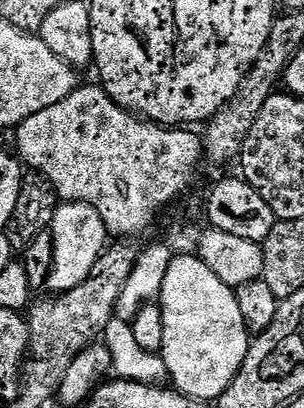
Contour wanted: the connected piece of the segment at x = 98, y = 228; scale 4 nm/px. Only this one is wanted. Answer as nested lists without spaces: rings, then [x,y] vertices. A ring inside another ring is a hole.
[[[62,201],[59,204],[54,210],[49,233],[54,240],[54,258],[48,288],[50,287],[51,294],[61,295],[80,287],[80,283],[88,279],[92,267],[96,267],[96,263],[108,248],[108,234],[99,212],[88,203],[79,201]]]

